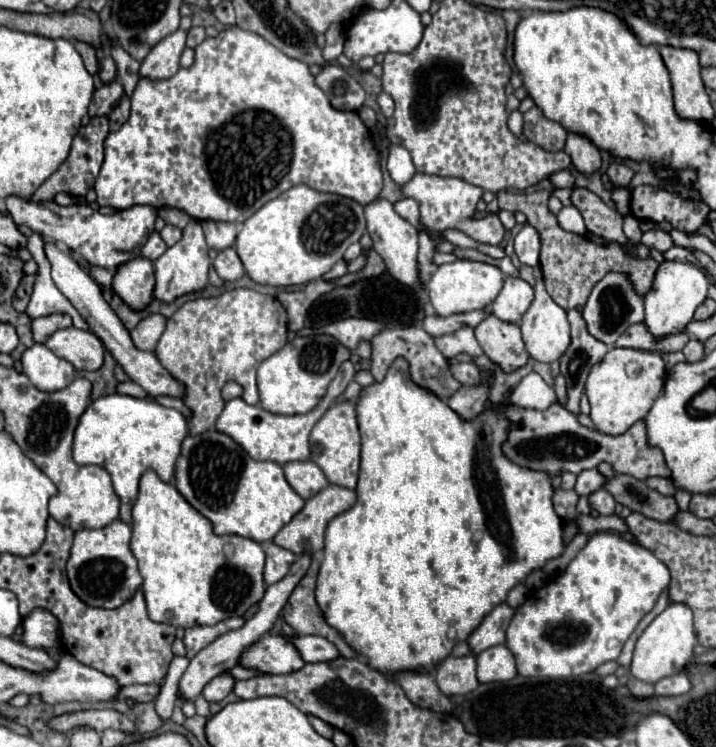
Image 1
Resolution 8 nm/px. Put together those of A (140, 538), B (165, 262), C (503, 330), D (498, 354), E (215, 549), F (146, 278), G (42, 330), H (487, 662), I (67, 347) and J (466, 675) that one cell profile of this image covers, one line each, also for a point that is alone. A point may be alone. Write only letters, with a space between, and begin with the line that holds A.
A E
B
C D
F
G
H
I
J

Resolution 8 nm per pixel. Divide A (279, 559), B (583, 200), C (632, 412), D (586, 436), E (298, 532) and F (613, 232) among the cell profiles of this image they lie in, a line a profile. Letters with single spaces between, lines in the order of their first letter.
A
B F
C
D
E

